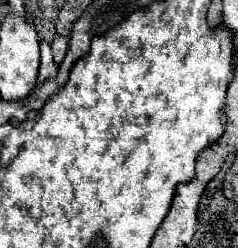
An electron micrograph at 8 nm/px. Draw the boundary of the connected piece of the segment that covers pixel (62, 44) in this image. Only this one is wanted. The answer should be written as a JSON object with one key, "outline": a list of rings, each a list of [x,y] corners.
{"outline":[[[56,36],[54,40],[52,40],[52,50],[54,50],[54,62],[56,64],[60,64],[62,60],[64,60],[64,56],[66,56],[66,50],[68,50],[68,36]]]}

